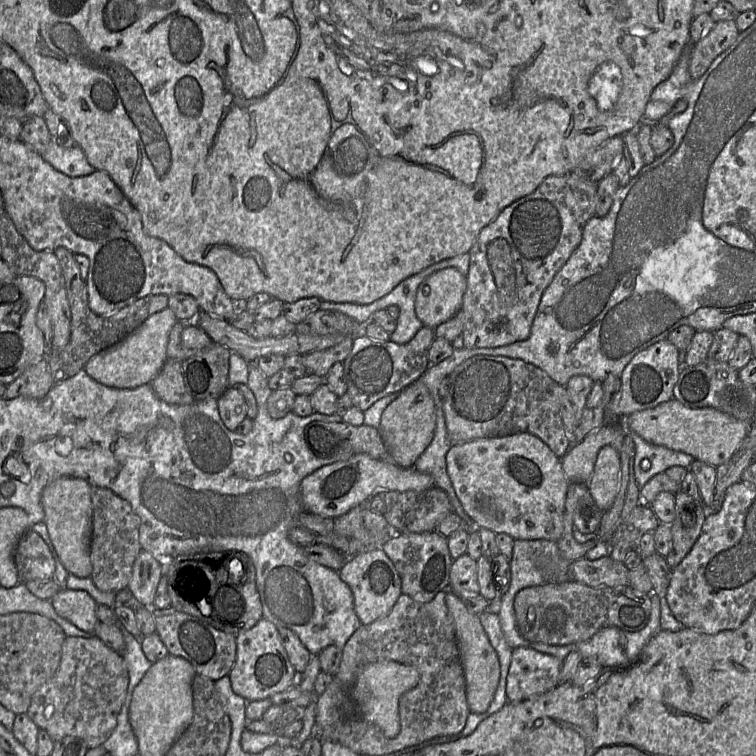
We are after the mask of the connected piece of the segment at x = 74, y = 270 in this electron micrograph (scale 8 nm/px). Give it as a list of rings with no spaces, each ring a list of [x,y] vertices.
[[[65,247],[54,250],[63,273],[64,285],[71,310],[70,340],[61,351],[47,348],[47,362],[55,382],[62,382],[74,376],[95,354],[113,346],[139,327],[149,316],[168,307],[168,296],[157,294],[143,297],[117,313],[103,317],[94,313],[88,303],[86,282],[82,279],[74,254]]]

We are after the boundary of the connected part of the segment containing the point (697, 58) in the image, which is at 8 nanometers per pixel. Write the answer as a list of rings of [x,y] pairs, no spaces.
[[[734,20],[716,22],[714,27],[691,47],[690,77],[699,79],[715,58],[735,42],[739,33]]]

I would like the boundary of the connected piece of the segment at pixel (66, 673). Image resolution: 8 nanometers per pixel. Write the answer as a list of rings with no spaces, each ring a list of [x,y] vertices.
[[[95,635],[90,638],[66,636],[56,673],[32,695],[26,713],[38,728],[45,730],[54,741],[66,736],[75,736],[83,739],[89,749],[93,749],[103,744],[116,728],[128,683],[128,670],[121,653],[106,646]]]

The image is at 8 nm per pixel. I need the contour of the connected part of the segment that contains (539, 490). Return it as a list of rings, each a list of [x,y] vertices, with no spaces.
[[[519,433],[504,437],[480,438],[454,444],[446,454],[446,470],[465,513],[476,527],[506,533],[513,539],[559,540],[564,531],[563,517],[570,482],[562,470],[562,460],[536,436]]]

